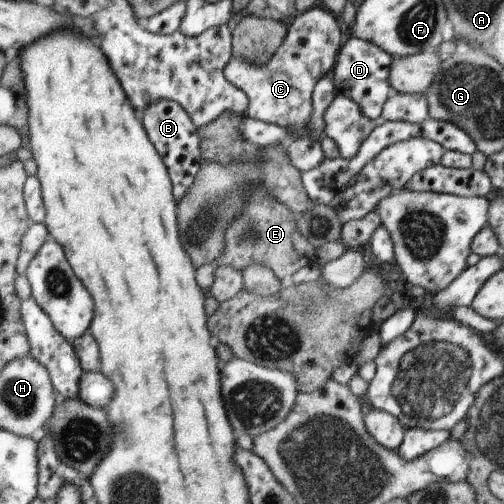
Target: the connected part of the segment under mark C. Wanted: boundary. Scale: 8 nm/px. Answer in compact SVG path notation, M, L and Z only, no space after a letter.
M316 4L288 21L282 46L269 62L251 64L245 58L230 58L222 73L225 80L247 96L248 105L244 115L289 130L293 140L301 137L313 139L311 118L314 86L334 68L337 50L341 46L341 33L341 25L337 24L337 20Z

